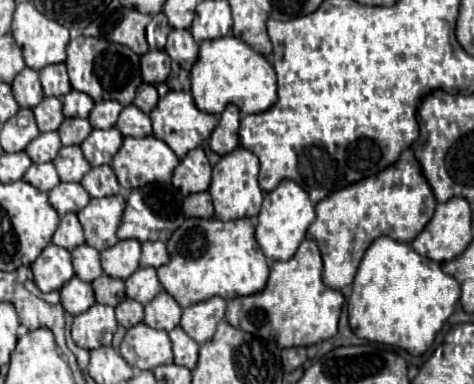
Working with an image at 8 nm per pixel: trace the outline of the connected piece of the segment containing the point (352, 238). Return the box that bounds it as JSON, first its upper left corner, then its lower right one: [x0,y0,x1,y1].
[310,152,436,290]

